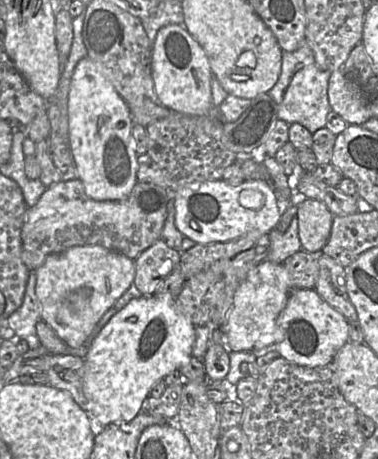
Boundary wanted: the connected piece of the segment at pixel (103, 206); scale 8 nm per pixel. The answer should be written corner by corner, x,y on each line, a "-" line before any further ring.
80,179
60,181
47,188
39,201
25,213
21,229
22,261
30,272
35,272
48,255
83,245
100,245
135,260
160,239
167,217
167,203
169,199
174,199
174,194
171,189
137,181
131,193
124,199
96,201
87,196

